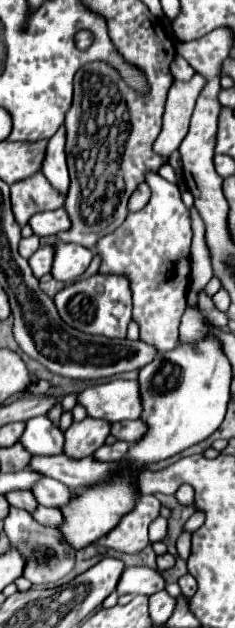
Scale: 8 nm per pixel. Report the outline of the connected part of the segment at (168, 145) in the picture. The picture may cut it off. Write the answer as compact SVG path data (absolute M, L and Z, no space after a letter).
M194 74L192 80L186 82L174 82L168 92L166 112L164 112L164 126L162 132L154 144L154 150L162 156L170 156L180 142L184 140L190 124L190 116L194 110L194 102L202 88L206 86L206 78L202 74Z

